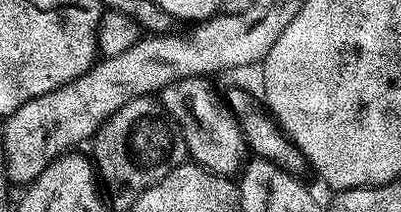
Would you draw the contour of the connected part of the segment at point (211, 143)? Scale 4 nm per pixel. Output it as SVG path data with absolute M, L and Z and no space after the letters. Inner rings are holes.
M187 77L183 81L169 83L161 91L161 109L173 122L194 164L203 166L210 173L235 175L240 172L245 161L243 131L231 110L207 83L201 77Z

